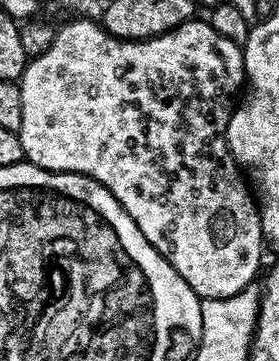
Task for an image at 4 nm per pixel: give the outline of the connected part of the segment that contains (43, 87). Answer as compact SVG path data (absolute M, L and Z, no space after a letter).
M200 18L188 20L186 24L180 24L178 28L172 28L161 36L153 36L150 40L120 40L106 28L102 28L96 19L73 20L70 24L57 28L51 46L47 46L43 54L30 59L19 83L23 90L23 126L19 135L28 163L46 168L49 172L78 172L80 176L89 176L105 187L120 202L123 210L135 222L135 226L139 226L143 238L147 238L147 242L155 246L157 253L183 277L198 298L231 298L231 294L239 294L239 290L258 279L262 271L261 213L246 177L233 155L229 153L229 143L225 137L229 119L233 117L235 101L238 99L237 91L240 88L242 91L246 83L242 45L227 42L223 34L219 34Z

